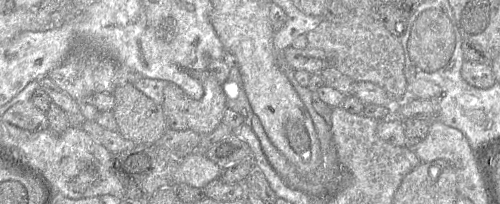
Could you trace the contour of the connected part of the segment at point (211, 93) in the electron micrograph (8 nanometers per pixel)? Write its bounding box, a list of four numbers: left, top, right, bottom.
[162,70,227,136]

